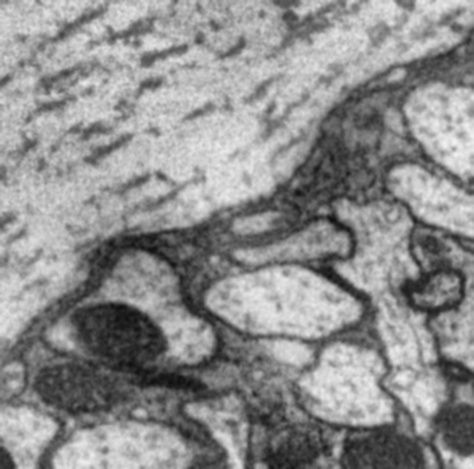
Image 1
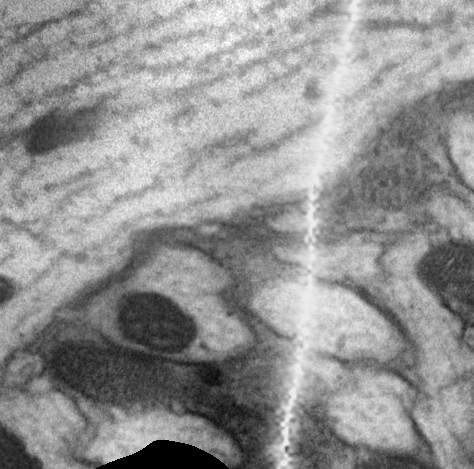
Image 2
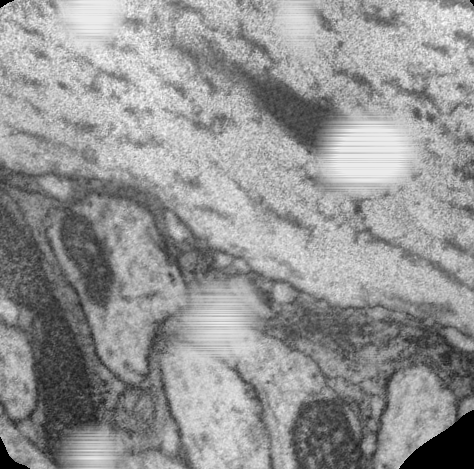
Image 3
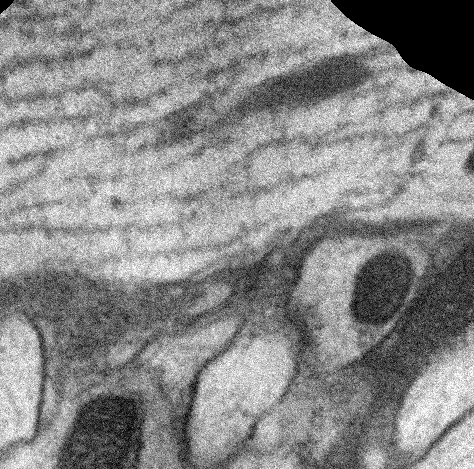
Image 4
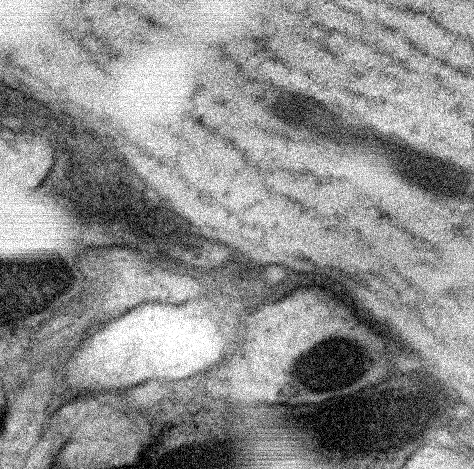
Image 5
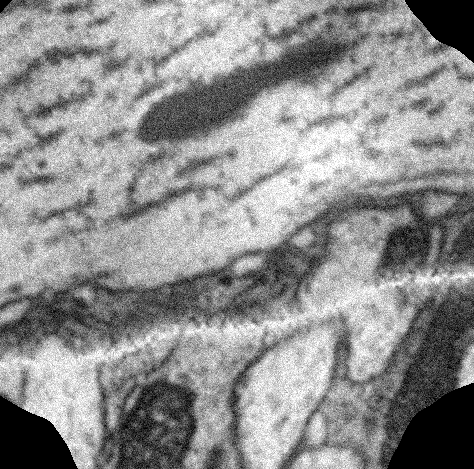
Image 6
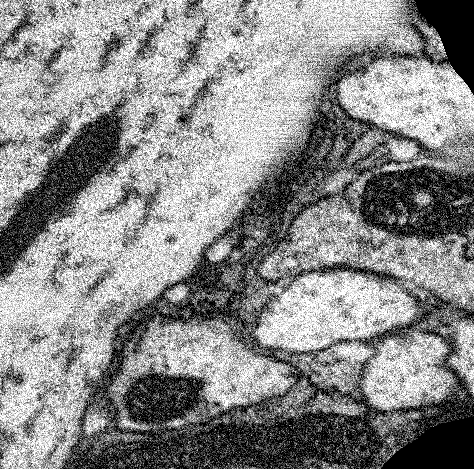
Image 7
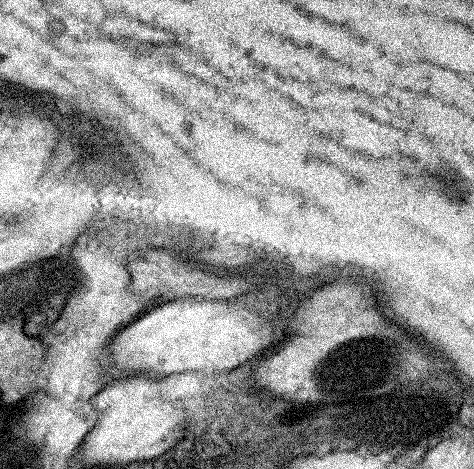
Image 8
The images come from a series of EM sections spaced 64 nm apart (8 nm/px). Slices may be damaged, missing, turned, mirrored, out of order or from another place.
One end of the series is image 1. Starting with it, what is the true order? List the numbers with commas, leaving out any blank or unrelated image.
1, 8, 2, 4, 5, 7, 6, 3

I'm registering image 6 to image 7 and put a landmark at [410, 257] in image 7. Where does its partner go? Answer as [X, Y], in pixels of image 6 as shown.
[214, 443]

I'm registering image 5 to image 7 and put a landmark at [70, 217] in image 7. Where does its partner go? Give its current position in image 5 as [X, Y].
[340, 163]

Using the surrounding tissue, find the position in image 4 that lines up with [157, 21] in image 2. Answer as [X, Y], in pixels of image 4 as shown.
[191, 54]

